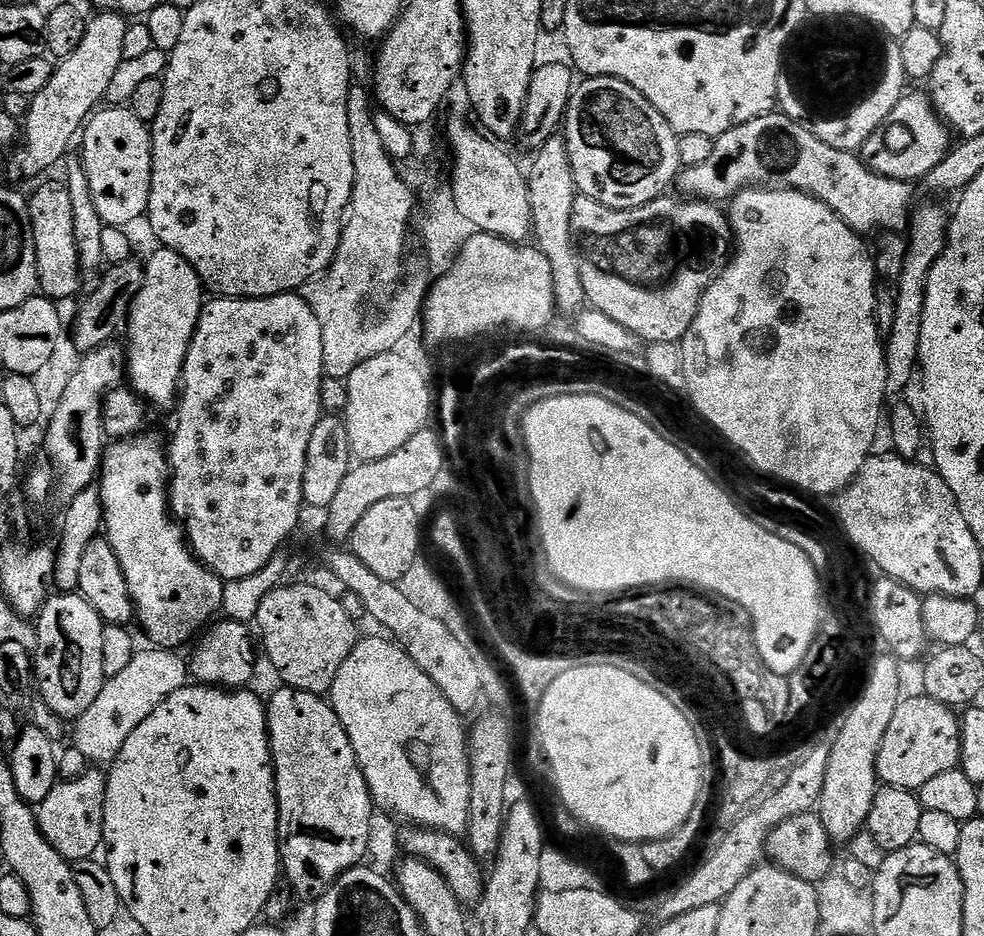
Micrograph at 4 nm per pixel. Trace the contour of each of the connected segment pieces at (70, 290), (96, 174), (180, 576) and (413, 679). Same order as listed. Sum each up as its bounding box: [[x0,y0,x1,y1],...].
[[28,180,81,302],[82,106,152,229],[98,434,225,649],[330,635,472,837]]

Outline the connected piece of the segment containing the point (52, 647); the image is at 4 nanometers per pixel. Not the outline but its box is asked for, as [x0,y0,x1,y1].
[34,594,106,721]

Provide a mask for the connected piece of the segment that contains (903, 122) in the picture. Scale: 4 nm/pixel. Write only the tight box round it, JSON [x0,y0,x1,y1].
[862,90,953,182]

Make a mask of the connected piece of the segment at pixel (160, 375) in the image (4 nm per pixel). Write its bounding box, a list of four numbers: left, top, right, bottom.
[126,246,206,408]

